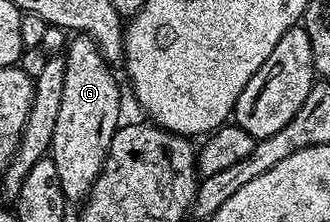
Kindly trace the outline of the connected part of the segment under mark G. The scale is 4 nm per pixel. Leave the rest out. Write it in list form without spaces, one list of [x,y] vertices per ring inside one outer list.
[[[87,35],[72,37],[64,58],[64,92],[61,95],[60,114],[53,128],[49,157],[56,165],[64,198],[68,203],[79,204],[96,182],[107,159],[109,144],[121,124],[121,92],[110,63],[104,60],[96,42]]]

